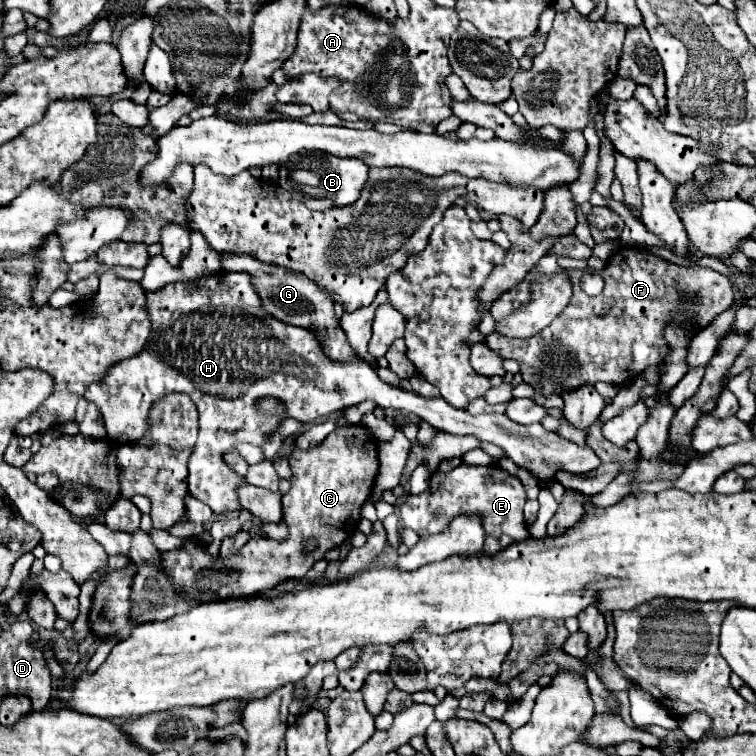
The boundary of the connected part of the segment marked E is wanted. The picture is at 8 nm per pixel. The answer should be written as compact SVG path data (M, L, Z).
M460 464L458 468L452 468L450 472L434 472L430 476L430 486L426 492L418 496L408 496L400 506L402 524L406 528L412 528L418 536L430 536L444 532L452 518L458 516L480 516L482 528L486 532L484 540L484 552L500 552L508 544L514 544L518 540L528 540L530 532L526 528L522 508L526 502L524 486L516 476L508 476L508 472L502 472L498 466L468 466Z

